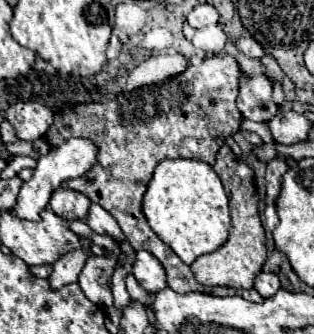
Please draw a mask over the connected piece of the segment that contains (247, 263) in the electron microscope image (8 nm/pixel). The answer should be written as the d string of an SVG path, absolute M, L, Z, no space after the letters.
M222 145L214 171L218 173L226 195L230 199L230 215L232 215L232 229L228 241L202 257L198 257L190 267L196 275L196 281L202 285L220 285L220 287L234 287L234 289L250 289L254 283L254 277L260 273L264 261L266 261L266 245L264 245L264 227L258 213L258 195L254 187L254 173L252 169L234 157L228 145Z

